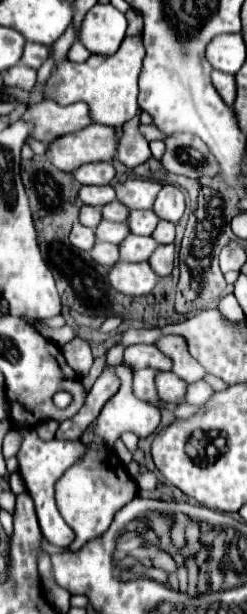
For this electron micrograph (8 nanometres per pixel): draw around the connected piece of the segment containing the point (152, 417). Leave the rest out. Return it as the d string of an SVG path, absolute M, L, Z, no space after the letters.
M121 364L117 368L117 376L121 380L121 388L101 410L95 428L95 434L109 446L113 446L125 430L145 438L153 434L161 422L161 414L153 404L145 404L133 396L133 370L127 364Z

